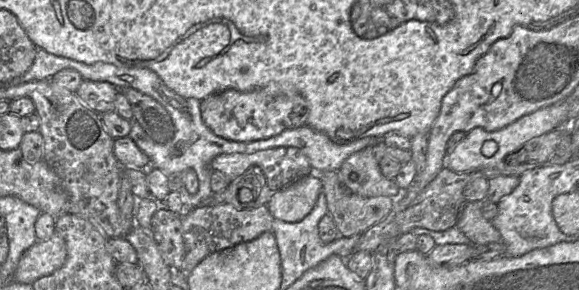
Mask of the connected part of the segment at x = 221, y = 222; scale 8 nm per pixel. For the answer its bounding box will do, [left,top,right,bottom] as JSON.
[181,204,274,274]

